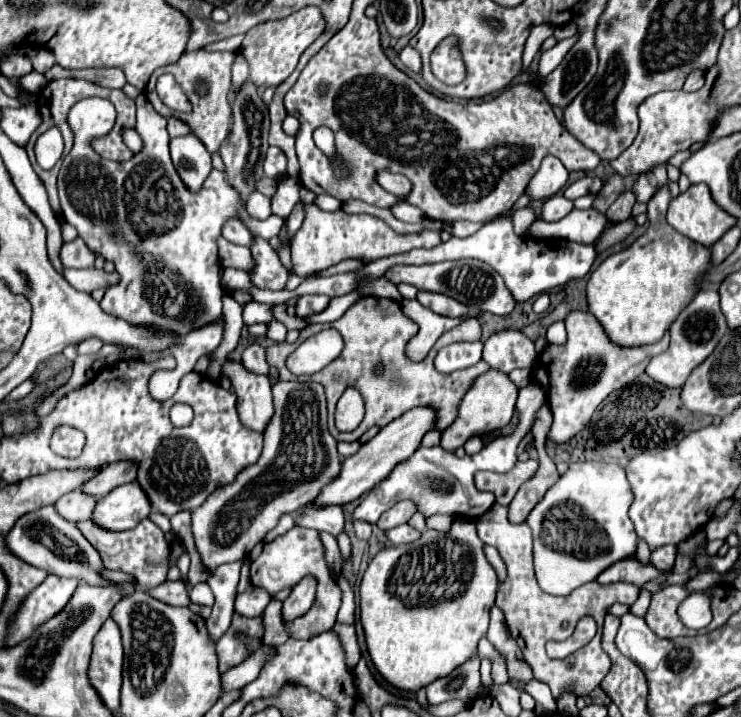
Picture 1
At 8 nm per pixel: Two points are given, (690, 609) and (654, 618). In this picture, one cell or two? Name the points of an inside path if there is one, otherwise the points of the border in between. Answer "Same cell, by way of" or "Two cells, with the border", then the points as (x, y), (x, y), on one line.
Two cells, with the border (692, 593), (678, 607), (678, 615), (687, 628), (695, 629), (699, 632)

